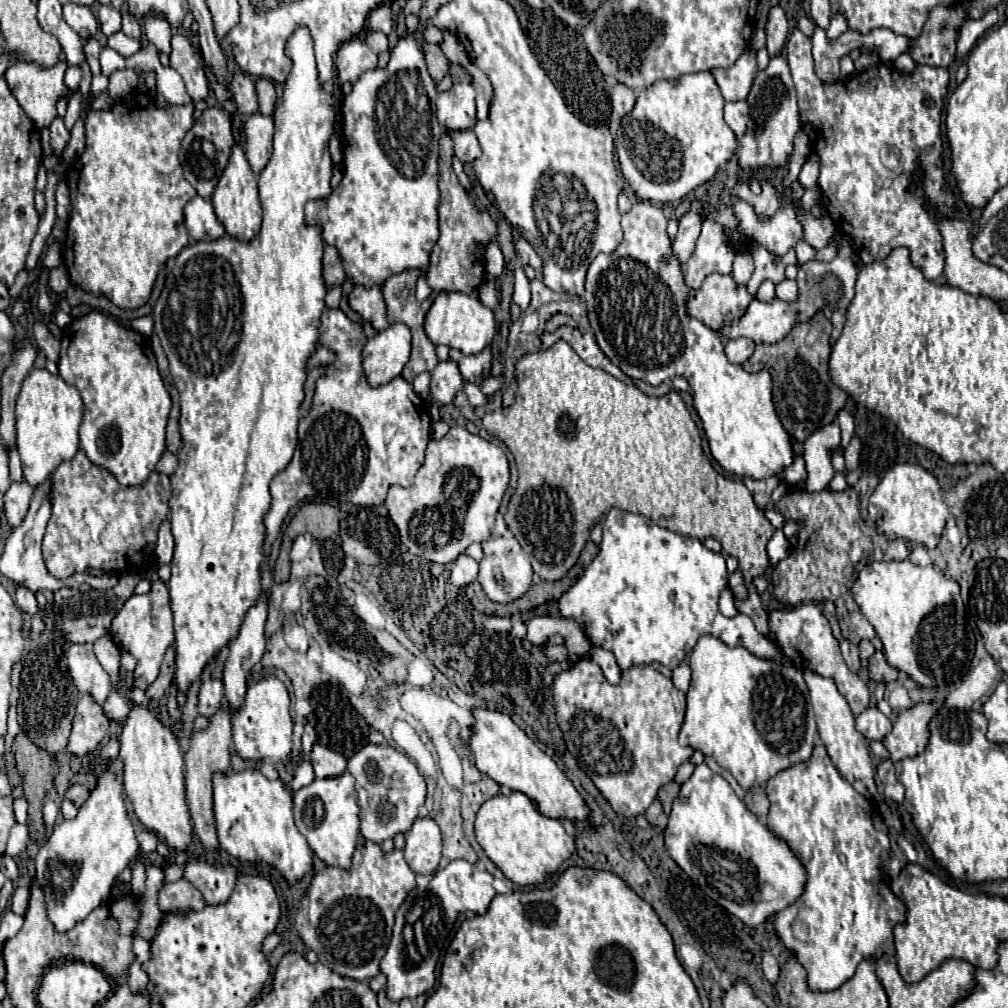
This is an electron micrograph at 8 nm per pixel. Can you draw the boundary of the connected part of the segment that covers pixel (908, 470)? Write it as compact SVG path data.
M895 464L869 498L869 518L883 534L903 538L907 542L919 542L927 548L935 548L939 544L947 516L949 510L937 478L915 464Z

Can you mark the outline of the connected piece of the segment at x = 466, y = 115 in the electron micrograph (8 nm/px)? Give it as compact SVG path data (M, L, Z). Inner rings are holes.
M457 82L437 96L437 120L451 134L475 126L475 90L471 82Z

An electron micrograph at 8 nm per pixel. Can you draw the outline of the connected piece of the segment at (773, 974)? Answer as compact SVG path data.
M771 950L763 952L763 956L761 956L761 968L763 968L765 978L775 984L777 976L779 976L779 962L777 962L777 956Z

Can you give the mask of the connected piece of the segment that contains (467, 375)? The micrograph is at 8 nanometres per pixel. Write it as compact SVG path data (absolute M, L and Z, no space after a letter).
M487 346L483 352L479 352L477 356L465 356L457 350L449 352L449 360L453 360L465 382L473 382L479 384L489 376L489 368L491 368L491 348Z

